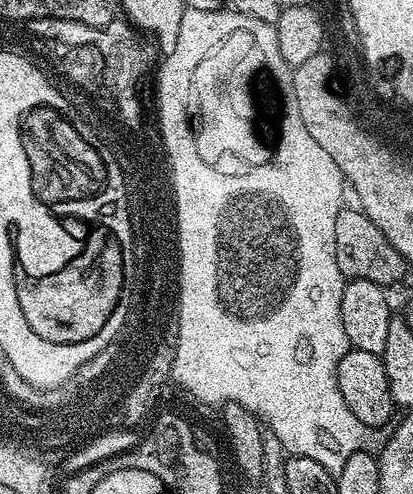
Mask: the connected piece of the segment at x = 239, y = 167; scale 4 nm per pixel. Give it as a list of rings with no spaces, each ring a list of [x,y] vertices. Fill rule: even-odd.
[[[272,92],[270,112],[290,114],[272,114],[272,118],[280,118],[272,120],[274,124],[250,124],[250,140],[244,140],[242,144],[230,144],[230,148],[214,160],[206,160],[202,154],[196,154],[190,130],[161,130],[166,143],[172,144],[172,140],[176,140],[176,144],[184,144],[184,148],[172,148],[172,159],[169,160],[170,164],[176,164],[176,188],[180,188],[180,226],[184,228],[183,324],[176,376],[180,377],[184,384],[188,384],[189,390],[196,389],[196,392],[201,392],[200,396],[205,397],[207,401],[229,397],[234,404],[249,408],[261,421],[267,424],[268,420],[269,426],[272,427],[269,429],[278,438],[285,453],[314,458],[314,462],[326,466],[329,474],[336,477],[342,466],[346,466],[346,458],[365,447],[366,435],[364,424],[358,422],[350,406],[346,406],[346,398],[342,398],[342,390],[338,390],[336,381],[338,362],[350,347],[340,317],[340,303],[346,278],[338,270],[334,250],[334,222],[342,207],[340,199],[343,198],[344,192],[346,193],[346,181],[341,176],[338,166],[334,166],[334,158],[330,158],[330,154],[326,154],[326,150],[322,150],[322,146],[318,146],[318,142],[310,138],[310,130],[302,126],[302,118],[298,114],[295,102],[292,101],[292,92]],[[262,150],[264,158],[256,160],[254,156],[258,156],[258,152]]]

